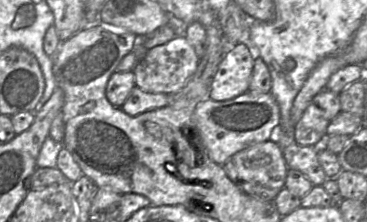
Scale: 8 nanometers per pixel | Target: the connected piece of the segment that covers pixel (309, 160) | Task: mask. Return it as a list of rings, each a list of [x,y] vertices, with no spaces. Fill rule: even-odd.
[[[296,142],[282,148],[286,165],[302,172],[314,186],[322,186],[327,178],[318,161],[317,147],[300,146]]]

